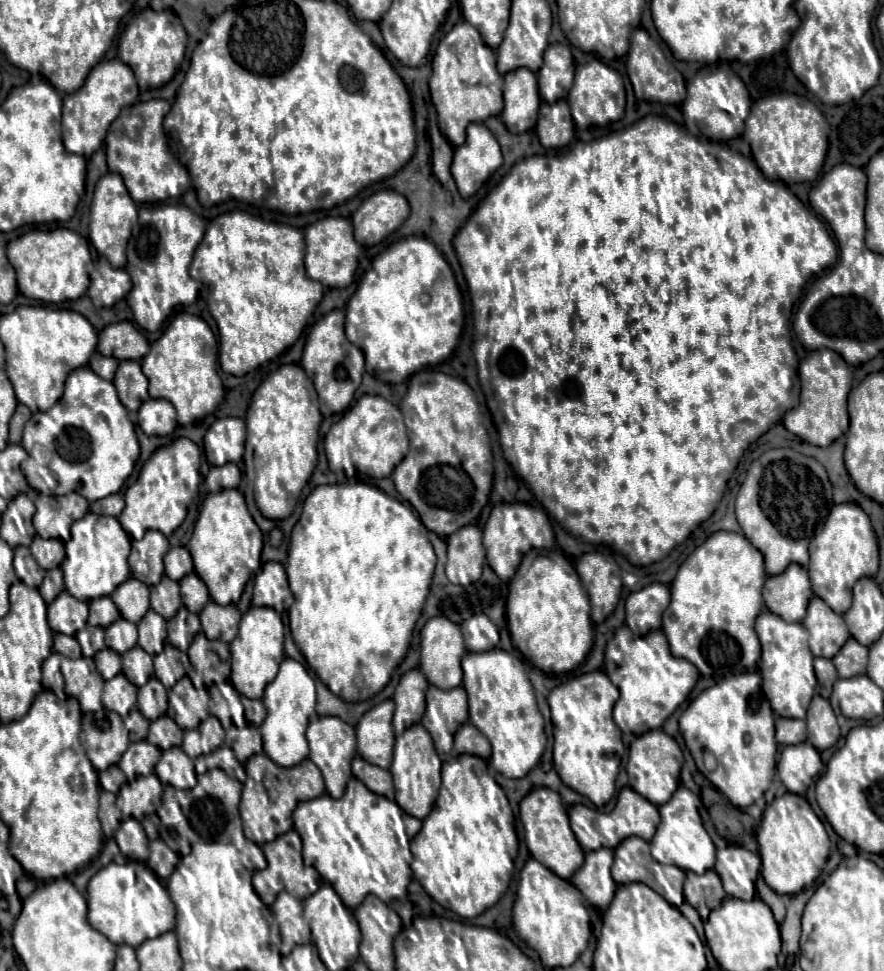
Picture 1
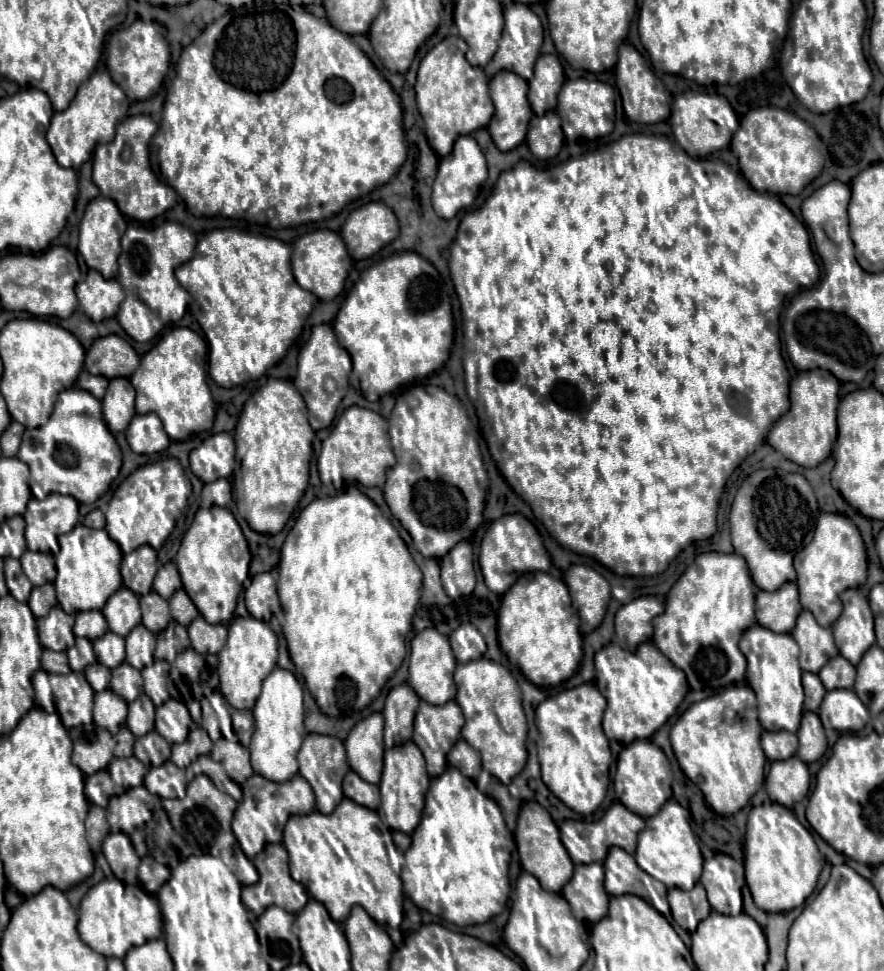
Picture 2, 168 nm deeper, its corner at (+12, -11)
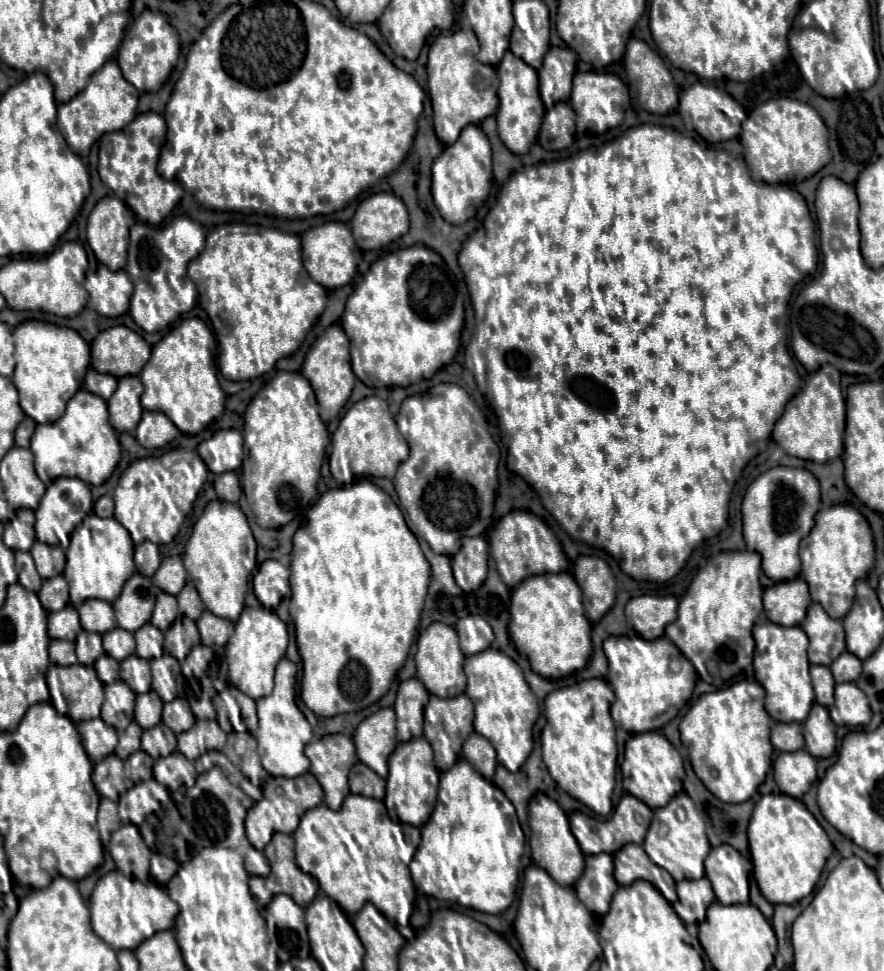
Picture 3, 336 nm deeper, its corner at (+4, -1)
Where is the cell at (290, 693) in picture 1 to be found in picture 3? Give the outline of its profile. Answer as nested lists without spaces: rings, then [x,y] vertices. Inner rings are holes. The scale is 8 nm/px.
[[[281,658],[275,668],[275,688],[269,696],[257,700],[257,716],[259,716],[259,730],[257,730],[257,744],[263,768],[271,776],[283,778],[297,778],[309,770],[307,756],[303,754],[305,746],[311,742],[311,726],[305,720],[303,712],[297,708],[295,702],[295,684],[297,684],[297,666],[289,658]]]

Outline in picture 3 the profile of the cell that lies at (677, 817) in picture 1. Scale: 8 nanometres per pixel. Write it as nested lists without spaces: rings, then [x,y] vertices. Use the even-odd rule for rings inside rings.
[[[681,792],[675,798],[671,798],[671,802],[659,810],[655,810],[653,814],[653,822],[647,830],[647,838],[643,844],[647,856],[661,868],[665,868],[675,882],[681,880],[699,880],[705,876],[703,870],[703,860],[709,854],[711,846],[705,834],[705,822],[703,816],[697,812],[693,800]]]

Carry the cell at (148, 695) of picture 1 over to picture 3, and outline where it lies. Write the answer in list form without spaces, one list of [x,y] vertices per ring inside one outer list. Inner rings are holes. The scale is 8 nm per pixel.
[[[151,690],[147,694],[137,696],[135,704],[135,722],[141,728],[153,728],[161,722],[161,712],[163,712],[163,702],[161,698]]]

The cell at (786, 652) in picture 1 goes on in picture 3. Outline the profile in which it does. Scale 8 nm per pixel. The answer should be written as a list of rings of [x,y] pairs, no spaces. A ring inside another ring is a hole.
[[[761,622],[753,626],[753,640],[755,678],[767,692],[765,710],[777,722],[803,722],[815,702],[807,660],[807,634],[799,626],[785,628],[773,622]]]

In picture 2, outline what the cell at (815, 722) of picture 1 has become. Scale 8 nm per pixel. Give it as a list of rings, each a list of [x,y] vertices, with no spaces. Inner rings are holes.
[[[809,710],[803,712],[801,726],[797,730],[797,738],[799,738],[797,756],[807,764],[819,760],[827,750],[825,730],[823,730],[821,720],[819,720],[819,716],[815,712],[809,712]]]

